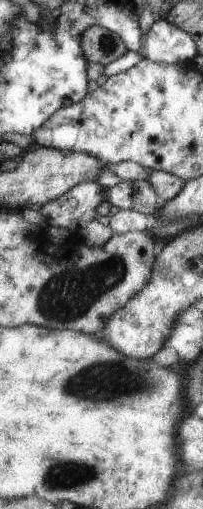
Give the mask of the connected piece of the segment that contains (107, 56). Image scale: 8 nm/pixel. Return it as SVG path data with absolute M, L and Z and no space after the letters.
M99 25L90 26L82 34L82 50L87 63L103 63L107 66L127 51L124 40L114 31Z

